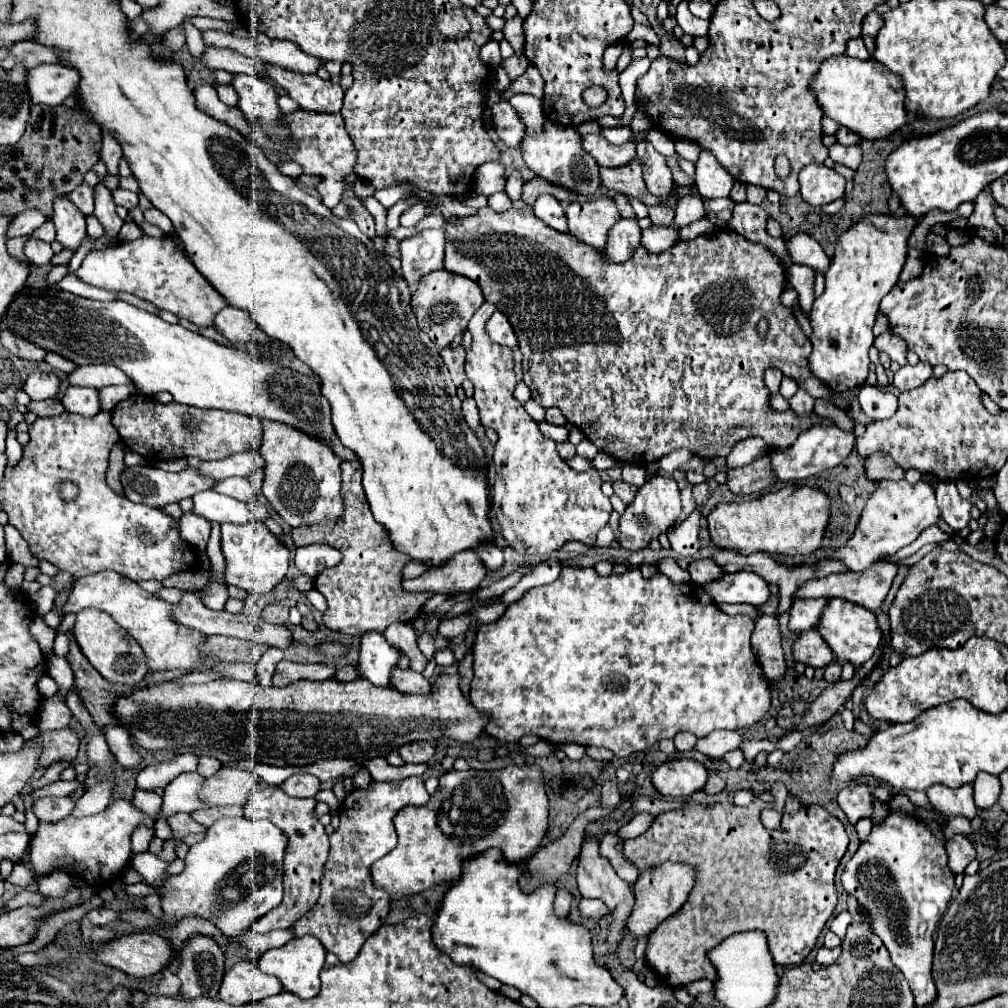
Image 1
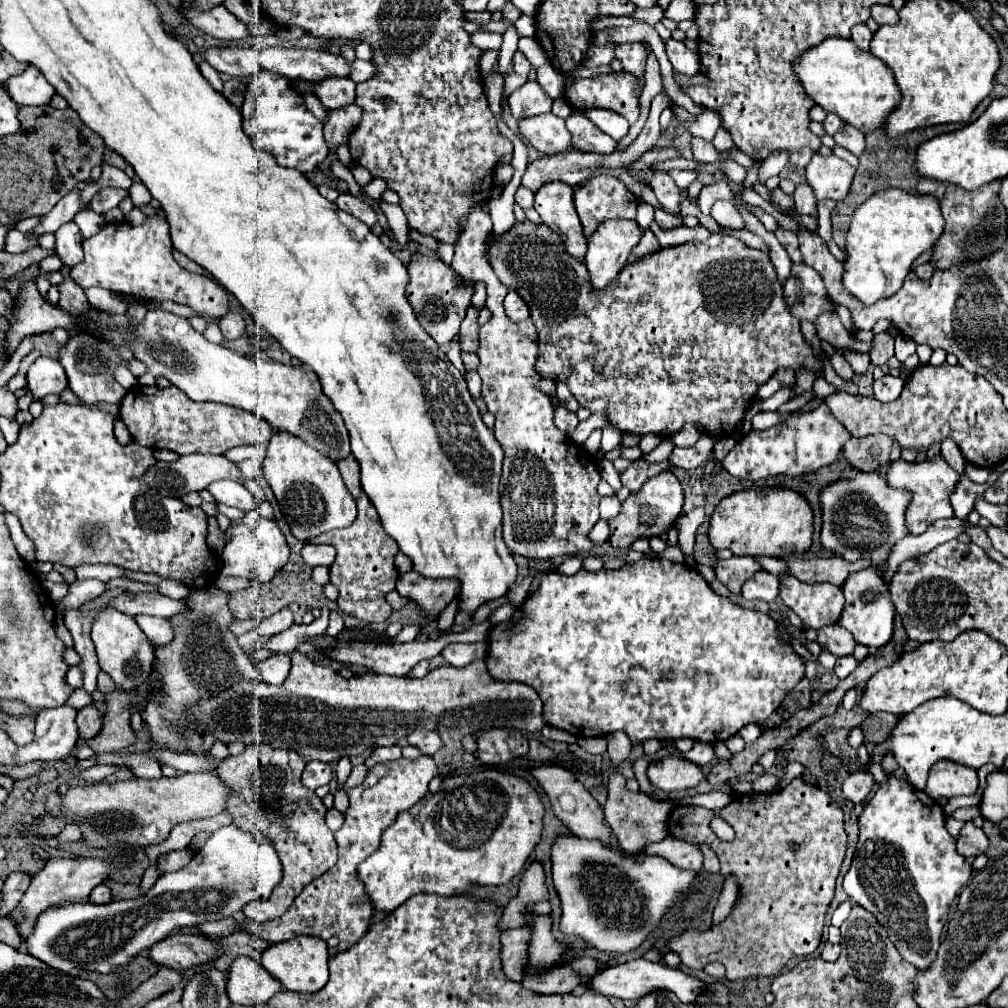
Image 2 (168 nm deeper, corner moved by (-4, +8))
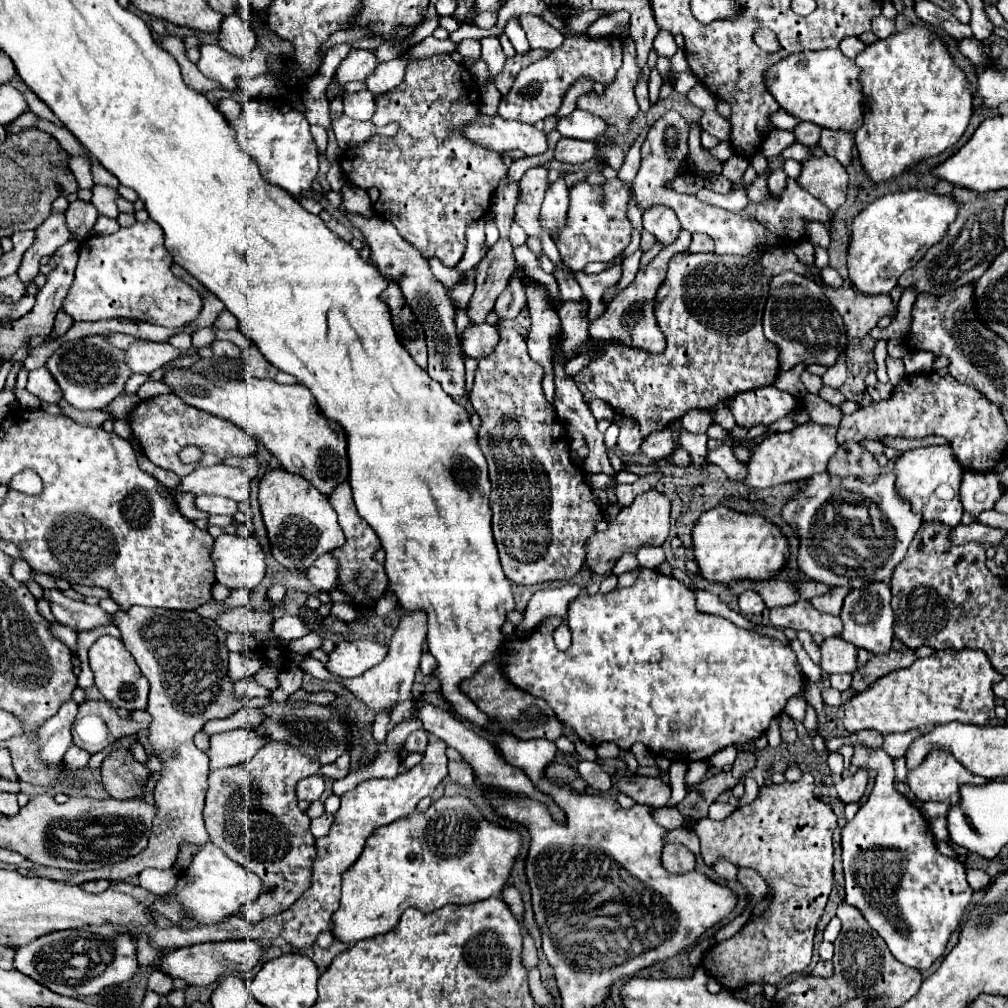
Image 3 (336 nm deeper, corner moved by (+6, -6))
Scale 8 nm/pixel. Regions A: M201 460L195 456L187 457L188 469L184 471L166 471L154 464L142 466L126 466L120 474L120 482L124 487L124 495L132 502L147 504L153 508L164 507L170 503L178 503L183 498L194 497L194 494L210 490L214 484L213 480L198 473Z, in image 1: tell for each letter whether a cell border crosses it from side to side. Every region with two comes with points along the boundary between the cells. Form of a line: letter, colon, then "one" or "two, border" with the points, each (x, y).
A: one

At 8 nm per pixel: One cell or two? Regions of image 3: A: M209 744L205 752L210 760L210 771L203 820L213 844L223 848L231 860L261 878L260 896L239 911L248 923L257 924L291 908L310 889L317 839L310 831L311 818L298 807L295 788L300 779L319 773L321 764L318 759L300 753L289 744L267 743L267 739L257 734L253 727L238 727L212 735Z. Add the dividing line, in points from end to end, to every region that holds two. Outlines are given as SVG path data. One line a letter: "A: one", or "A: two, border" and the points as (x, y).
A: two, border (266, 742), (249, 759), (236, 765), (212, 768), (210, 770)

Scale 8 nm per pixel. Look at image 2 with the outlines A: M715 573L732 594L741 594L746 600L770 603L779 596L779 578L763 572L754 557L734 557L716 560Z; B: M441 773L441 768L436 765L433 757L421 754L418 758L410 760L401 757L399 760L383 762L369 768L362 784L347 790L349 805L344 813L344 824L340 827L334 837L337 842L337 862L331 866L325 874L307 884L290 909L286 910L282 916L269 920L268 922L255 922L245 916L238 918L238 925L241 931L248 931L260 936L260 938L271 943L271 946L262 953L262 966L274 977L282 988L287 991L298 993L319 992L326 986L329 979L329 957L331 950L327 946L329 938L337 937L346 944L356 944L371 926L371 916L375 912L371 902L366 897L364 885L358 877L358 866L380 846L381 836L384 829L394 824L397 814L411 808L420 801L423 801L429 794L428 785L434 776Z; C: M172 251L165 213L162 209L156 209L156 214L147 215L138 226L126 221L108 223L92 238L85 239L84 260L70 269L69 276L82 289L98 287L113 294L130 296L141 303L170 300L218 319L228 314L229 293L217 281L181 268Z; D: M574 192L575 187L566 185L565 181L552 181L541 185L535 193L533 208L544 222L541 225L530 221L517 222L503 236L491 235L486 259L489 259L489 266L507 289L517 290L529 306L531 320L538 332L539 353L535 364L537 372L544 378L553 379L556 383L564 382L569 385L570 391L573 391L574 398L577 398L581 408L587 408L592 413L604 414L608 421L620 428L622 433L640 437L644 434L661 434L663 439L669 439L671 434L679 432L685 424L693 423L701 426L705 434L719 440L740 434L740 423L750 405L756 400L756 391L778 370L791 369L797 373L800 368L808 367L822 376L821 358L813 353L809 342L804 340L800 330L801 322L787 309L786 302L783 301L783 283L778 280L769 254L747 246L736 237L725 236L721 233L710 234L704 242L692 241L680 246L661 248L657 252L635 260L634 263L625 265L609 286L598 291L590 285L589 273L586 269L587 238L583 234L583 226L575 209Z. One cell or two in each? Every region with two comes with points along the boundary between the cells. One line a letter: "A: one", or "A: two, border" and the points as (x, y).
A: two, border (762, 572), (757, 572), (747, 580), (741, 587), (741, 593)
B: two, border (326, 941), (317, 936), (301, 934), (271, 944)
C: one
D: two, border (543, 223), (559, 237), (564, 248), (573, 257), (584, 262)

